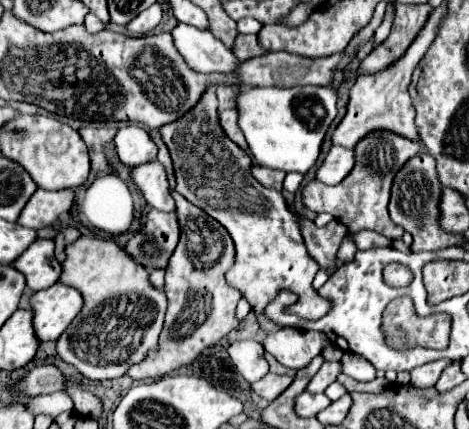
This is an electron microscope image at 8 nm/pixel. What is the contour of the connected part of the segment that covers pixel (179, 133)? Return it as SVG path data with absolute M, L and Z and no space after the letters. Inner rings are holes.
M208 89L204 101L200 101L192 113L186 113L184 119L160 129L174 163L176 191L216 219L234 239L236 263L226 273L226 281L252 303L258 323L268 335L284 329L264 313L268 303L282 289L298 293L299 299L292 305L296 309L294 314L307 320L319 319L330 309L330 301L318 297L312 289L318 265L306 251L300 221L286 209L282 193L260 185L252 177L250 155L224 137L224 131L218 125L216 107L216 89Z

